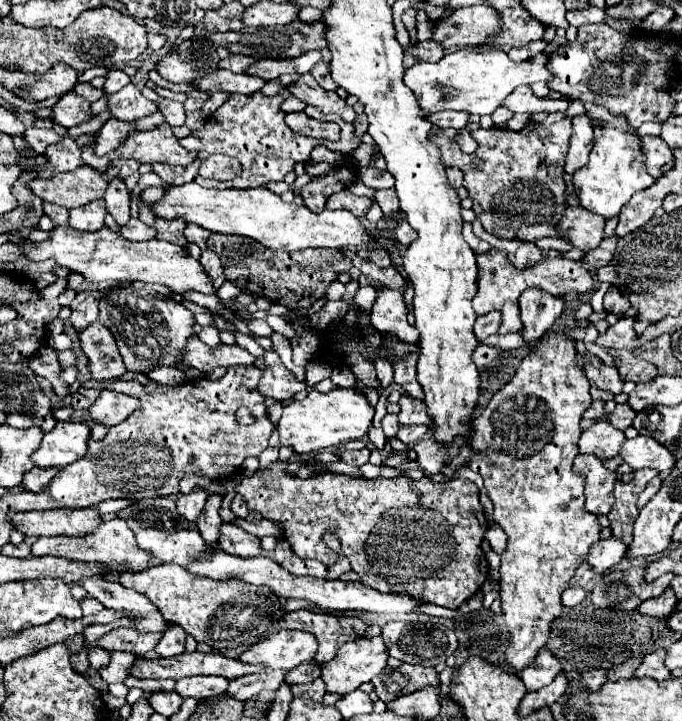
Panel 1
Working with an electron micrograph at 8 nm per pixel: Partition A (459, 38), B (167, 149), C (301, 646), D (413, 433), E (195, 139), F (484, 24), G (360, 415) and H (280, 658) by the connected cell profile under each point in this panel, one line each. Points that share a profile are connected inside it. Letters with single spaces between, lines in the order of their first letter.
A F
B
C H
D
E
G

